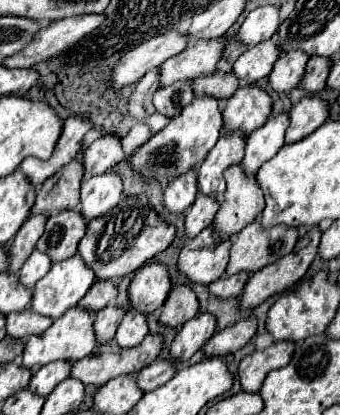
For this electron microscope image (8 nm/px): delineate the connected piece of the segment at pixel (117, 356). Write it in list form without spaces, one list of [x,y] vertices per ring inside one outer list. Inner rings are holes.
[[[147,334],[135,348],[119,348],[115,342],[95,348],[91,356],[77,360],[71,368],[71,378],[81,380],[85,386],[103,386],[111,378],[123,374],[137,374],[159,356],[159,334]]]

